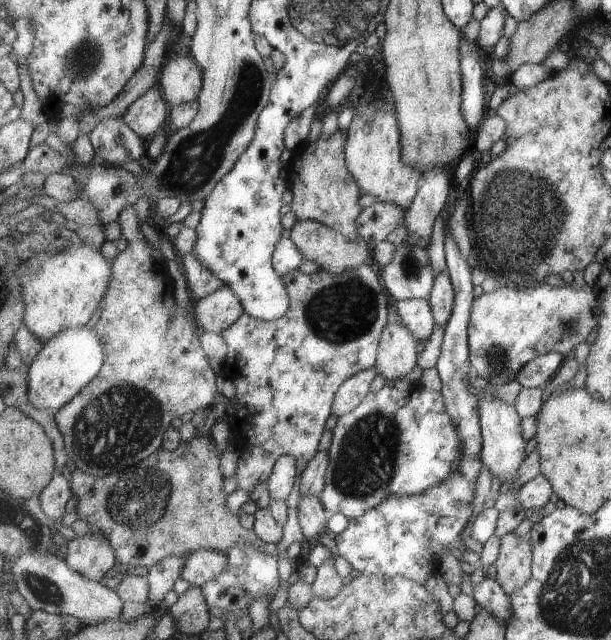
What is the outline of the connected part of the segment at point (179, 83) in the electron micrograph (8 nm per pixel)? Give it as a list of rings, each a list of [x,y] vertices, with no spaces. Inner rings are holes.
[[[171,58],[163,68],[159,85],[171,107],[194,102],[203,91],[203,69],[193,58]]]

